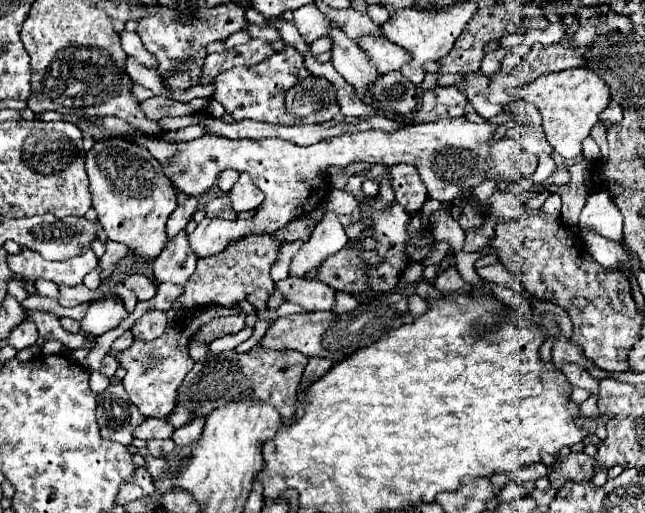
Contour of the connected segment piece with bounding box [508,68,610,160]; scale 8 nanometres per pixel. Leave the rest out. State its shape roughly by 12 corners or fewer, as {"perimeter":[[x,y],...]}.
{"perimeter":[[586,68],[546,74],[508,94],[540,110],[566,160],[610,102]]}

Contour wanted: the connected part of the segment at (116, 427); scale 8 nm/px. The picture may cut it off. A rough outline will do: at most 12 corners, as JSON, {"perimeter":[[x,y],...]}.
{"perimeter":[[110,384],[96,418],[102,436],[128,446],[146,416]]}

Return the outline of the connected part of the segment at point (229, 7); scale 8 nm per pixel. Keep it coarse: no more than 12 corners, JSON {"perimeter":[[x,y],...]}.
{"perimeter":[[244,6],[206,8],[192,24],[138,20],[170,90],[198,84],[206,48],[246,22]]}

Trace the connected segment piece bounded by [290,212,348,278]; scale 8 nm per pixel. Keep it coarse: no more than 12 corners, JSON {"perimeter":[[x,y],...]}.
{"perimeter":[[326,212],[290,262],[304,278],[348,242],[336,212]]}

